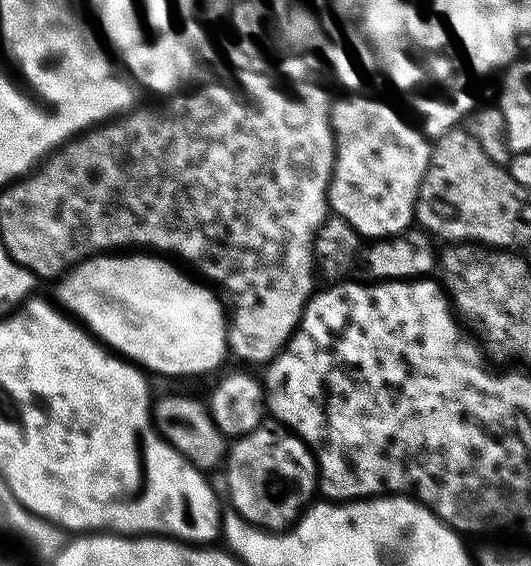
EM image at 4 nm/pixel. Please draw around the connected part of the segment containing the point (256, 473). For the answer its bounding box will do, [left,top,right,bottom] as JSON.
[226,427,318,527]

